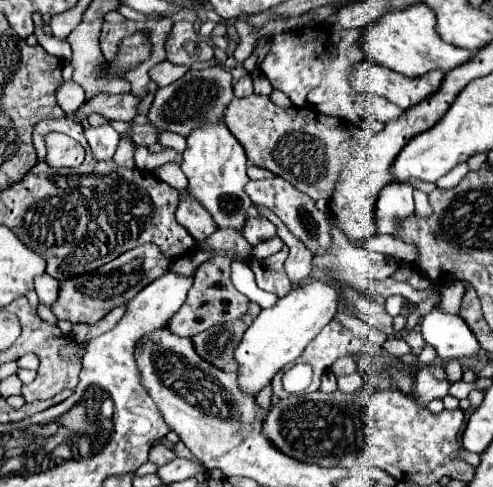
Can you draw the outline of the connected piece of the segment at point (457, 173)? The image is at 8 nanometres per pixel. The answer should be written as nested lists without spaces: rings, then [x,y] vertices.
[[[463,162],[463,164],[457,164],[455,168],[453,168],[445,176],[441,177],[436,182],[436,185],[443,189],[454,188],[455,184],[459,184],[459,180],[461,180],[463,176],[467,176],[467,172],[469,172],[469,166],[467,166],[467,162]]]

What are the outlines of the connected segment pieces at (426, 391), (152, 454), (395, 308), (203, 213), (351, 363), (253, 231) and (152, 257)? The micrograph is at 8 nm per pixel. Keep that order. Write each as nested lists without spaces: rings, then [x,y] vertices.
[[[441,364],[423,366],[413,382],[411,400],[415,400],[419,406],[427,408],[427,404],[435,398],[445,398],[449,394],[449,380],[445,378],[445,368]]]
[[[155,444],[149,450],[149,462],[153,462],[157,468],[161,468],[163,464],[167,464],[167,462],[171,462],[175,458],[177,458],[177,454],[169,446],[165,446],[165,444]]]
[[[390,296],[389,298],[387,298],[385,304],[387,312],[393,317],[399,315],[405,300],[406,299],[402,296],[400,297]]]
[[[191,196],[183,202],[179,202],[179,208],[175,212],[177,216],[177,222],[197,240],[201,242],[205,236],[213,234],[217,228],[215,228],[215,222],[211,220],[209,212],[201,208],[201,204],[195,204],[195,200],[191,200]]]
[[[343,358],[343,360],[337,360],[335,364],[333,364],[333,374],[335,376],[347,376],[347,374],[353,374],[353,372],[357,372],[357,360],[355,358]]]
[[[249,218],[247,224],[243,226],[243,238],[251,244],[257,246],[269,238],[273,238],[277,232],[275,224],[269,222],[267,218]]]
[[[143,244],[135,246],[133,250],[127,250],[125,254],[117,256],[103,268],[97,268],[91,274],[75,276],[71,280],[61,282],[59,298],[51,306],[57,320],[67,320],[71,324],[95,324],[99,322],[107,312],[111,312],[115,306],[121,306],[123,302],[131,300],[139,290],[143,290],[151,280],[157,280],[167,272],[171,266],[171,260],[159,252],[159,246],[155,244]]]

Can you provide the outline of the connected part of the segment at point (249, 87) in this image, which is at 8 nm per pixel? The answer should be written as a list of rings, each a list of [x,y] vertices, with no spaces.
[[[241,78],[237,84],[235,84],[235,96],[237,98],[245,98],[245,96],[251,96],[253,94],[253,82],[251,78]]]

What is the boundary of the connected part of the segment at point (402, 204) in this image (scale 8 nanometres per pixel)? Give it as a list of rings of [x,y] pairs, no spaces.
[[[391,182],[379,192],[375,220],[377,234],[393,234],[401,218],[413,214],[413,186],[409,182]]]

